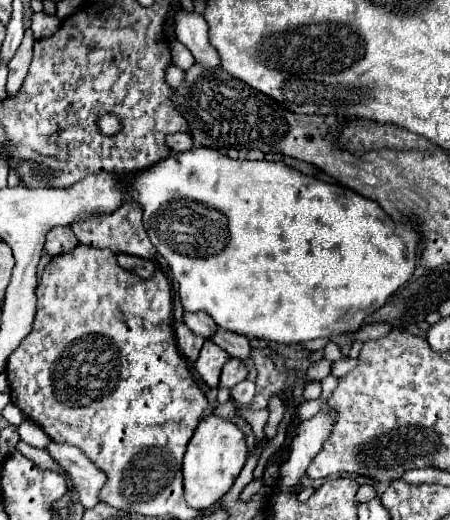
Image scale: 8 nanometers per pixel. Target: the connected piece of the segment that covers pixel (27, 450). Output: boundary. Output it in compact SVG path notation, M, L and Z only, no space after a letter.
M18 441L16 449L35 463L39 468L43 470L52 470L62 474L65 477L68 487L68 494L71 495L73 492L73 484L71 477L63 471L63 469L51 458L46 449L38 449L36 447L28 447L24 441Z

